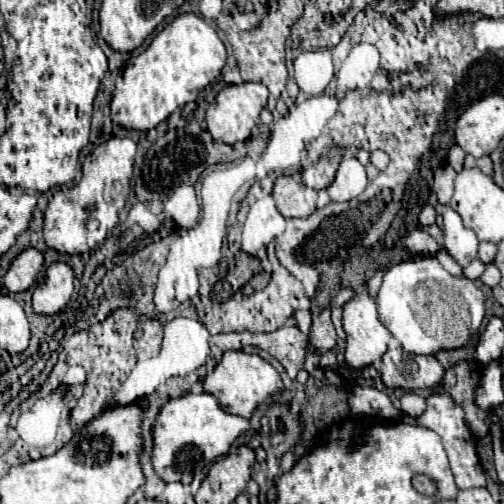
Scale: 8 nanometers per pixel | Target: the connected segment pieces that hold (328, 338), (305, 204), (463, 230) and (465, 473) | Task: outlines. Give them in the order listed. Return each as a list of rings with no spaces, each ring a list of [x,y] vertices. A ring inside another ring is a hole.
[[[327,307],[313,321],[313,327],[311,327],[311,345],[313,345],[315,351],[325,353],[325,351],[331,351],[335,347],[335,341],[337,341],[337,333],[335,333],[335,327],[331,323],[331,311]]]
[[[279,177],[275,181],[273,199],[283,217],[309,217],[317,209],[317,191],[293,177]]]
[[[437,207],[439,213],[443,213],[443,231],[445,239],[443,245],[447,253],[461,265],[467,267],[475,257],[477,257],[477,237],[471,229],[467,229],[461,221],[461,217],[451,209],[451,207]]]
[[[443,393],[443,395],[429,395],[427,397],[427,409],[425,413],[417,419],[419,425],[435,431],[441,441],[443,441],[443,447],[447,451],[447,457],[449,457],[449,465],[451,465],[451,471],[455,475],[455,483],[459,489],[471,489],[471,487],[485,487],[485,473],[481,469],[481,463],[479,463],[479,457],[477,457],[477,439],[475,435],[471,433],[465,417],[463,417],[463,409],[453,401],[451,395]]]

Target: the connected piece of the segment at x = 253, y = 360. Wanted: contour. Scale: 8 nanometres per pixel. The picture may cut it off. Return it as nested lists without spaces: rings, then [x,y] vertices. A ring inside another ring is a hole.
[[[225,351],[217,369],[213,369],[203,379],[203,385],[205,385],[207,393],[211,393],[219,399],[221,407],[227,413],[247,417],[247,419],[253,415],[257,405],[261,405],[267,397],[285,391],[285,385],[279,377],[279,371],[271,363],[261,359],[259,355],[249,355],[245,351]]]

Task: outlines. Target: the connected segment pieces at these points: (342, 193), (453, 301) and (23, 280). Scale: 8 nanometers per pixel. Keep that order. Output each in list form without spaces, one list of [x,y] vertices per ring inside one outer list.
[[[343,157],[335,181],[327,187],[327,193],[333,201],[351,201],[363,193],[367,187],[365,167],[355,157]]]
[[[421,257],[415,261],[401,261],[391,265],[385,275],[377,295],[377,311],[381,323],[395,335],[407,353],[433,355],[443,349],[457,349],[467,345],[474,327],[480,327],[485,316],[485,295],[467,277],[459,279],[449,275],[435,257]]]
[[[29,247],[23,253],[17,255],[17,259],[11,263],[9,271],[3,277],[3,285],[11,291],[11,293],[19,293],[25,291],[33,285],[37,273],[43,267],[43,253]]]

